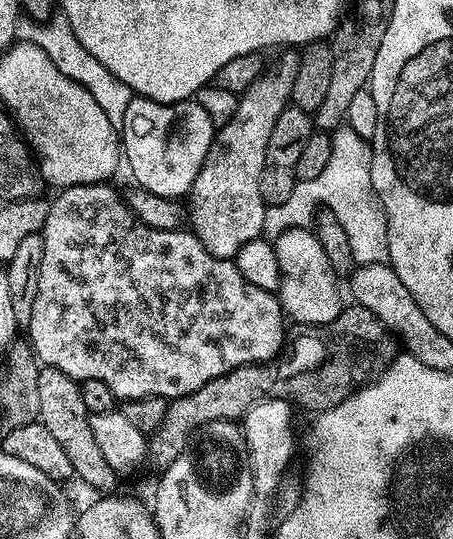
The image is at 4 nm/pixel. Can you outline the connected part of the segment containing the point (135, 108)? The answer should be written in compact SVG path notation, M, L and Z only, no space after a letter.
M133 96L120 130L122 153L139 188L163 198L183 198L192 189L212 146L216 126L195 99L172 105Z

